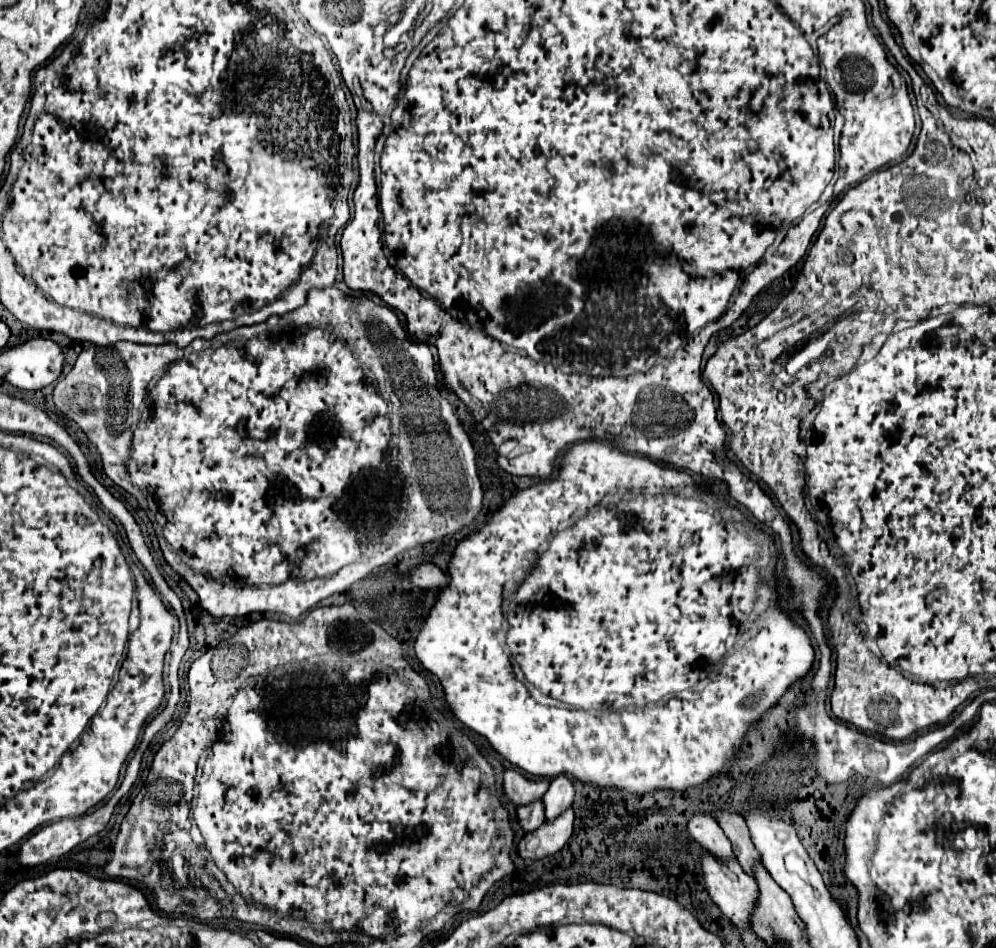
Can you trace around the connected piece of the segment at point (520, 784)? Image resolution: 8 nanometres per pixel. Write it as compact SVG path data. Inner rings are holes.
M510 769L504 773L504 793L506 797L516 805L528 805L536 799L542 799L544 793L548 791L548 781L546 779L528 779L522 773Z

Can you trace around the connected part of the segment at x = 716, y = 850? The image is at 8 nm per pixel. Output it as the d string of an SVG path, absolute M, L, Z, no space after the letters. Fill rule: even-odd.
M706 813L700 817L692 817L692 821L688 821L688 831L690 831L690 837L696 839L716 859L732 859L734 857L730 839L724 835L720 825Z

